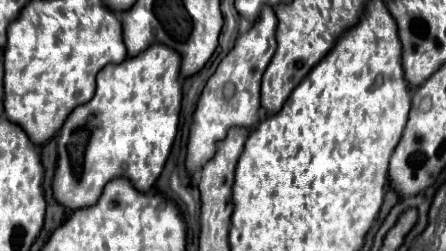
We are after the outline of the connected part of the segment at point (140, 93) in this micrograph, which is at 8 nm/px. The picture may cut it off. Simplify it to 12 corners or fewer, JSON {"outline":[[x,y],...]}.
{"outline":[[174,48],[98,72],[58,134],[66,210],[154,188],[178,132]]}

